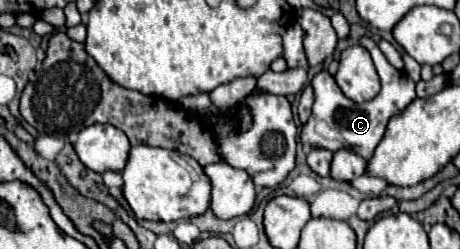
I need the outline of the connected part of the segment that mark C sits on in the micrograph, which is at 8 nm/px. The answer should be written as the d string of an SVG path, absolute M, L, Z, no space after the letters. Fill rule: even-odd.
M364 35L360 39L360 45L364 49L368 49L368 53L372 55L374 59L374 65L376 65L376 71L380 75L380 81L382 81L382 89L380 93L370 99L370 101L364 101L364 103L354 103L352 99L348 99L340 87L334 83L334 77L328 75L326 71L318 73L314 79L312 79L312 89L314 89L314 107L312 107L312 115L308 119L308 123L302 127L302 141L308 141L312 147L322 147L322 149L328 149L328 151L338 151L338 149L352 149L354 153L358 153L360 157L364 159L370 159L378 141L382 139L384 131L386 131L386 123L392 115L400 113L408 103L412 103L416 99L416 91L414 91L414 81L404 73L404 71L398 71L394 69L386 57L382 55L382 51L378 49L378 45L368 37ZM324 121L332 133L330 137L328 135L322 135L316 131L318 123Z

